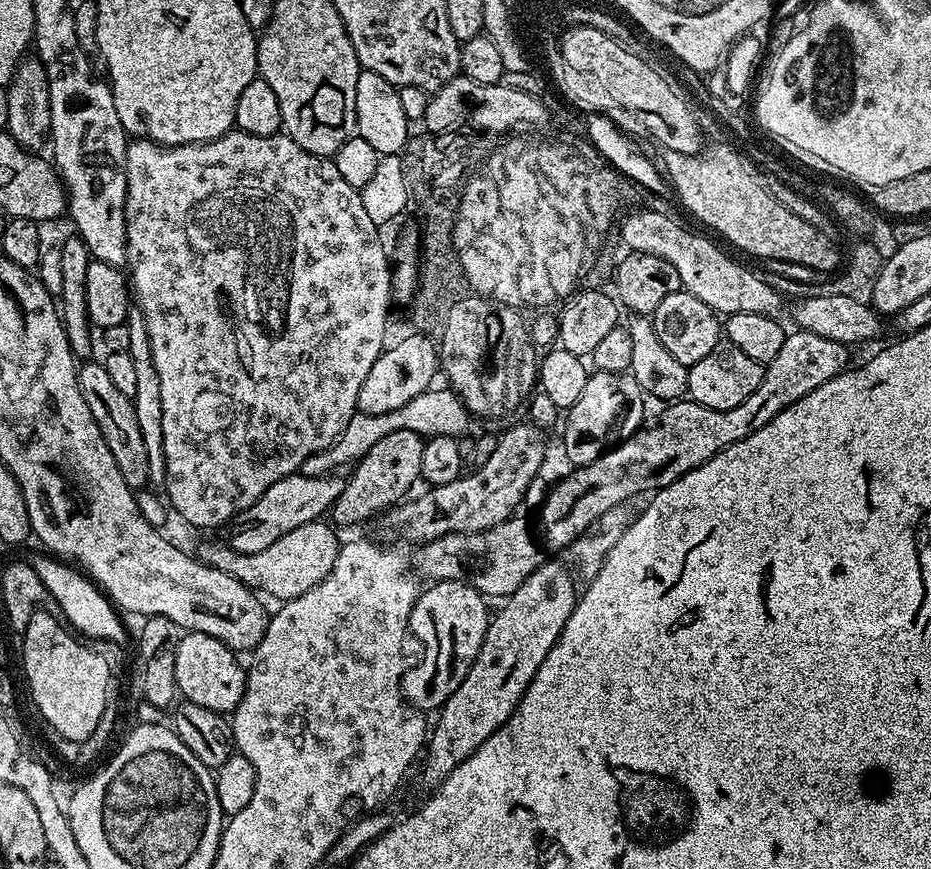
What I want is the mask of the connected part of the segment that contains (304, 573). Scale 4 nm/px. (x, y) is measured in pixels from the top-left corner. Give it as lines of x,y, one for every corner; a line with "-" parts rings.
323,519
311,520
306,522
306,526
290,530
290,534
282,534
278,542
266,546
266,550
258,550
258,554
242,554
235,552
227,542
220,541
219,544
216,540
208,540
198,551
198,559
201,564
214,570
222,570
222,574
238,578
238,582
265,597
273,596
276,602
293,600
322,582
322,578
326,578
326,574
330,574
336,565
342,540
336,537
335,531
337,529

